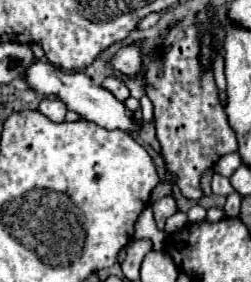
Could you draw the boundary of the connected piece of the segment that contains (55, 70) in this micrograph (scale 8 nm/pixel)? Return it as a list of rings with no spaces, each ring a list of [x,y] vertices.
[[[34,59],[24,71],[24,79],[34,93],[38,93],[42,97],[50,97],[50,95],[58,97],[60,101],[64,101],[64,105],[70,111],[78,113],[86,121],[94,121],[106,129],[122,129],[122,131],[136,131],[138,129],[134,119],[128,117],[124,103],[120,103],[110,91],[96,87],[96,85],[90,85],[90,77],[86,77],[84,73],[66,73],[48,61]]]

